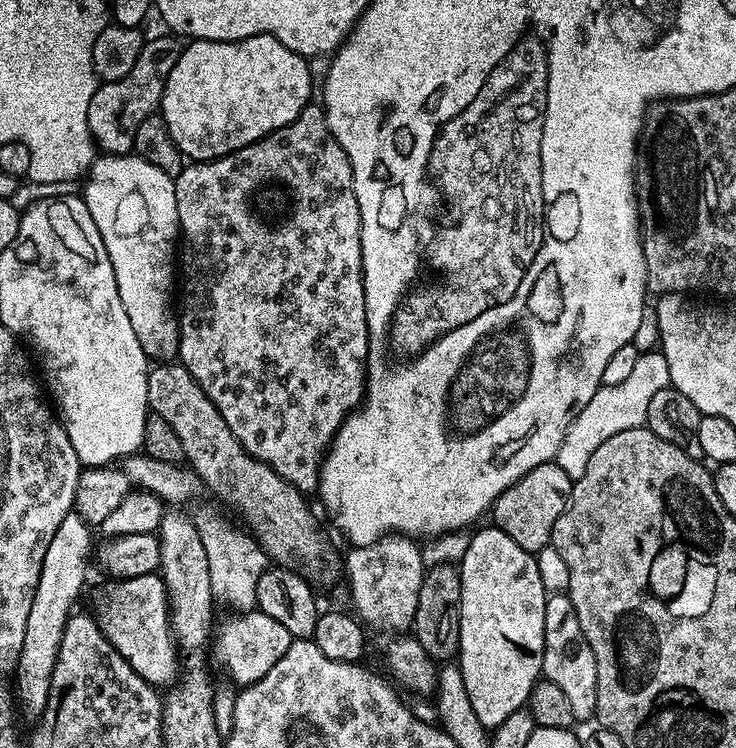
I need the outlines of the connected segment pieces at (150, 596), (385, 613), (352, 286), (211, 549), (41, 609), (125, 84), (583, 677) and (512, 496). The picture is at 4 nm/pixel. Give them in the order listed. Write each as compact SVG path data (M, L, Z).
M152 572L114 582L100 604L98 623L114 650L130 662L132 669L147 684L171 686L176 683L182 660L176 641L172 639L168 590L163 576Z
M389 534L372 544L352 546L347 550L348 556L346 552L342 568L346 573L346 584L348 580L348 588L352 591L352 600L356 603L355 613L363 620L363 623L369 629L381 628L384 632L392 632L388 634L400 634L411 629L416 623L418 590L422 590L422 578L426 571L422 562L421 545L413 537Z
M310 102L302 110L302 114L294 122L290 122L286 126L279 128L277 132L272 132L268 136L263 136L258 142L254 142L250 146L246 146L237 152L226 154L217 160L201 160L199 162L189 163L187 166L174 177L176 181L176 189L174 190L174 198L178 202L178 222L180 223L180 235L182 237L182 284L184 280L184 301L179 301L178 315L180 317L180 351L178 353L179 363L183 364L186 370L190 370L190 374L194 378L194 382L198 382L198 386L202 386L202 390L206 394L206 398L210 398L210 402L214 402L214 406L218 410L218 414L222 414L222 418L226 418L226 426L230 426L230 430L234 430L234 438L238 438L238 442L242 442L244 449L254 458L258 458L262 462L266 462L266 466L270 466L282 478L286 478L286 482L290 482L300 492L305 494L315 493L320 486L320 466L324 463L326 449L329 444L336 438L336 431L344 424L344 420L350 413L355 412L364 402L364 389L366 387L366 365L368 363L368 323L366 322L366 294L364 293L364 248L360 245L360 211L358 210L358 198L354 198L354 186L352 185L352 163L346 154L346 150L342 150L342 146L338 146L338 142L334 138L334 134L330 134L330 126L326 122L326 114L323 107L319 103Z
M208 508L193 511L191 518L194 526L198 526L202 547L206 549L213 597L217 601L225 600L237 613L253 611L258 598L258 578L262 578L262 574L270 566L268 555L247 531L239 532L230 521L223 520L218 513L211 512Z
M75 510L69 512L66 518L62 518L54 538L50 538L46 558L42 558L42 570L38 574L34 602L30 602L30 615L26 617L26 638L22 638L22 650L14 665L14 696L23 715L25 712L28 716L39 718L43 716L48 705L50 682L54 666L58 662L62 634L66 630L68 617L73 615L77 607L76 599L84 588L84 579L88 576L88 559L92 560L94 556L92 532L90 525Z
M175 35L156 36L145 43L142 54L138 54L138 62L134 62L134 70L126 74L126 78L106 80L97 87L94 98L90 98L88 121L92 131L92 139L97 149L110 156L129 155L136 147L138 126L146 122L160 106L160 99L166 86L166 78L170 78L170 70L174 70L180 57L181 41Z
M566 594L549 595L546 602L546 630L544 631L544 671L543 679L554 682L566 693L570 707L577 721L592 720L596 715L598 702L598 666L594 662L594 650L578 626L578 614L574 612L574 602Z
M555 462L534 466L530 474L518 478L518 482L510 486L510 490L502 490L499 498L492 503L491 523L510 534L510 538L514 538L514 542L518 542L522 550L540 554L544 547L547 549L552 543L554 522L558 522L562 510L568 505L573 483L566 470L562 470L562 466Z

